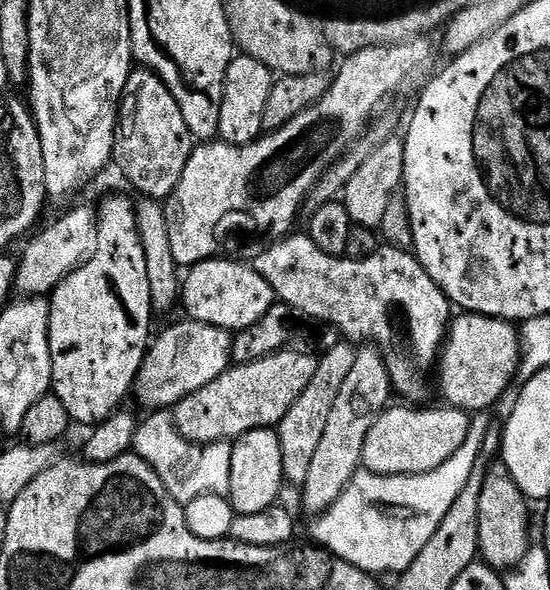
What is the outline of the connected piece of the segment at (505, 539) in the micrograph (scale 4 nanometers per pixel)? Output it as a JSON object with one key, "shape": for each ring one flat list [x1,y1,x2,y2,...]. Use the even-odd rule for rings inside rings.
{"shape":[[495,460,486,469,484,487,480,490,480,535,478,551,481,560,499,571,515,569,532,548,530,541,530,507,512,472,501,460]]}

